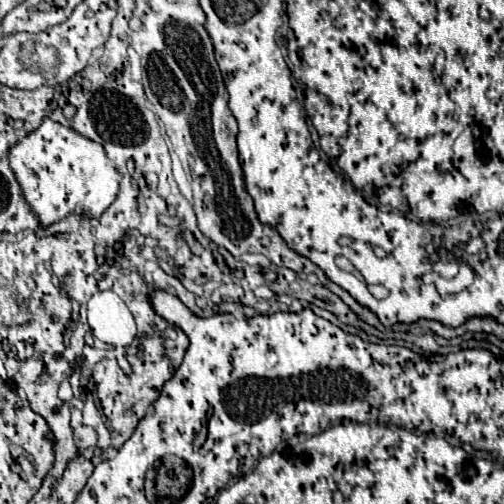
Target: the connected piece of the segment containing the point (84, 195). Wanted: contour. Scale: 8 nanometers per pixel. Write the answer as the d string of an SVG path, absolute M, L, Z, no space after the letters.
M45 119L39 129L11 147L9 161L17 181L21 183L27 203L37 213L43 227L63 219L73 211L99 217L113 203L121 181L121 175L105 157L105 151L99 143L93 143L51 119Z

